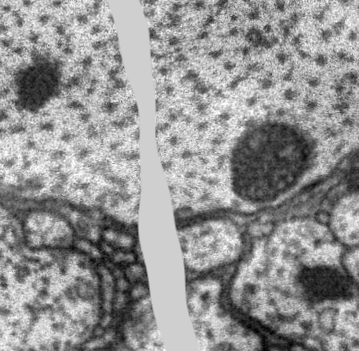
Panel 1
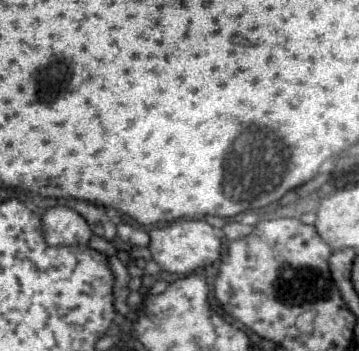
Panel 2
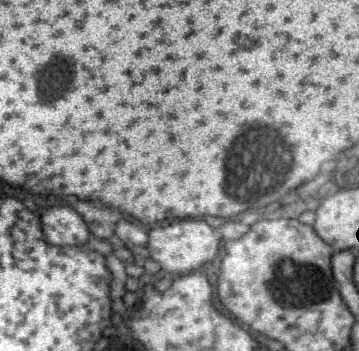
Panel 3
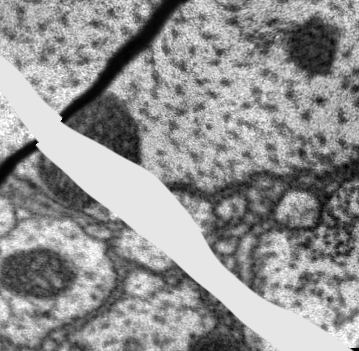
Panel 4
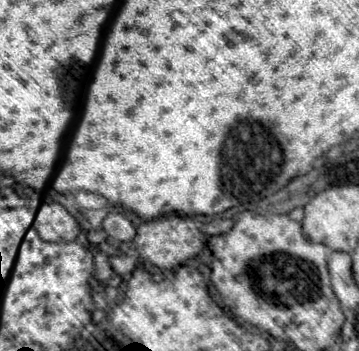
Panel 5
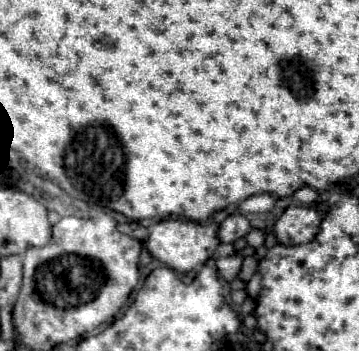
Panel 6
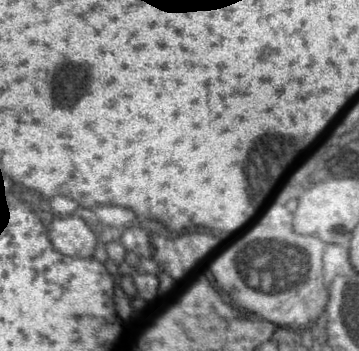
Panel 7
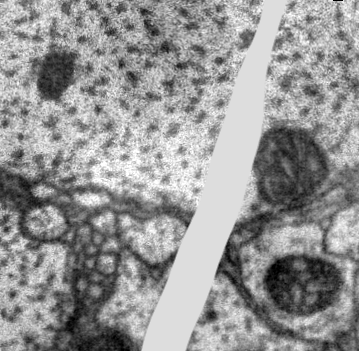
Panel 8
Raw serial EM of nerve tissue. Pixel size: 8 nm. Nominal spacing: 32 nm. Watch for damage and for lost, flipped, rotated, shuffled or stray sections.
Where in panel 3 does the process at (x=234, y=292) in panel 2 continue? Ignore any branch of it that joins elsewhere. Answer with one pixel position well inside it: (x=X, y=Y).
(x=278, y=279)

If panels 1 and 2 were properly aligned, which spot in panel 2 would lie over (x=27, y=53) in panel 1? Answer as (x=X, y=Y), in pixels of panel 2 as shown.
(x=42, y=51)

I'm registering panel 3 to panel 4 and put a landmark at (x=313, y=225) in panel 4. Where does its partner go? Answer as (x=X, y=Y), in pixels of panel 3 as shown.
(x=49, y=241)

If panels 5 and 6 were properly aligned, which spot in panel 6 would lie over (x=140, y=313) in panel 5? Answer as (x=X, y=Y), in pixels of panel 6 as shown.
(x=206, y=317)

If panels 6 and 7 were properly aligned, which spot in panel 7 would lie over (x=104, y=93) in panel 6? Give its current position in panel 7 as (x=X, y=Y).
(x=266, y=104)

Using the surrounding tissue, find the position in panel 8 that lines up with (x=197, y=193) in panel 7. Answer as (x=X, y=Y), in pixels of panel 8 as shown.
(x=170, y=178)

